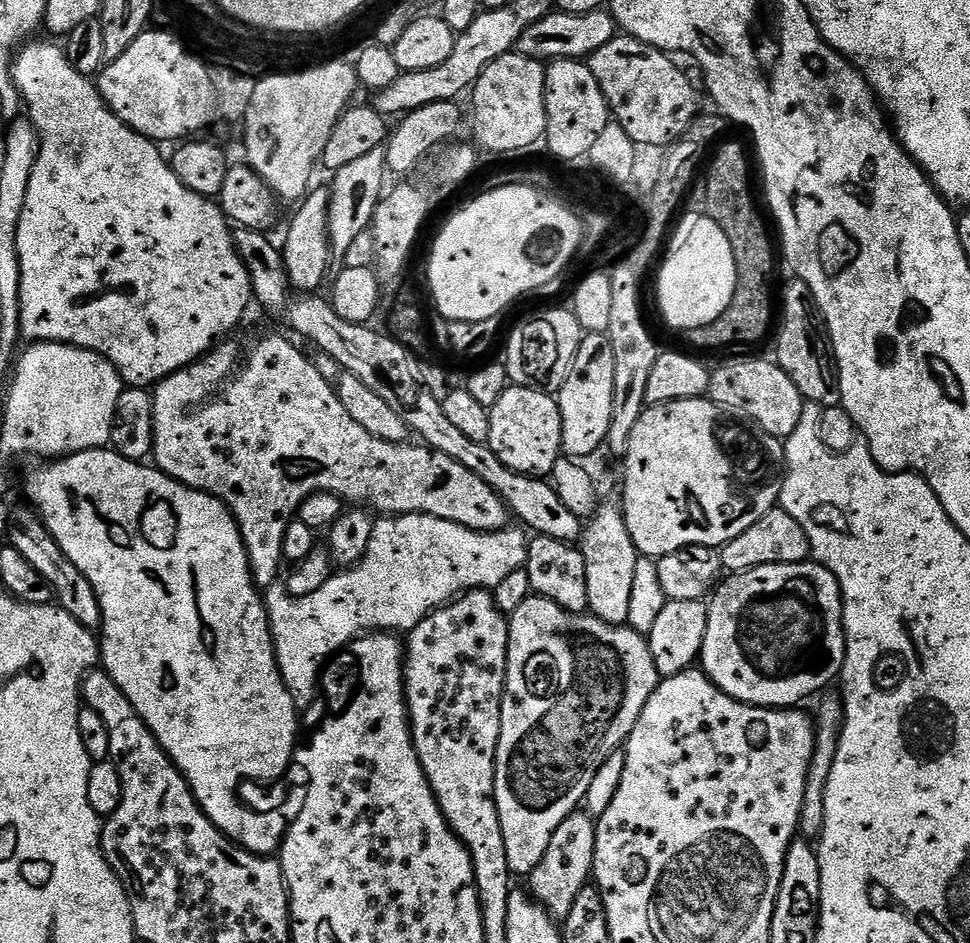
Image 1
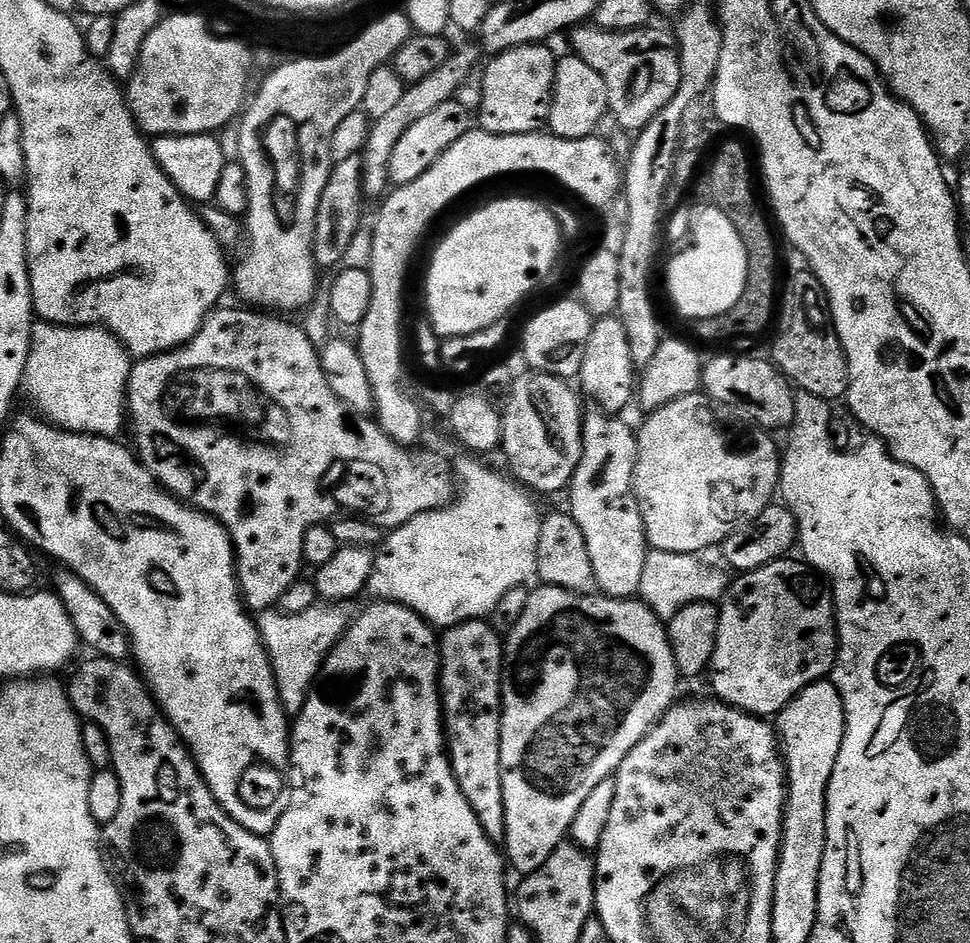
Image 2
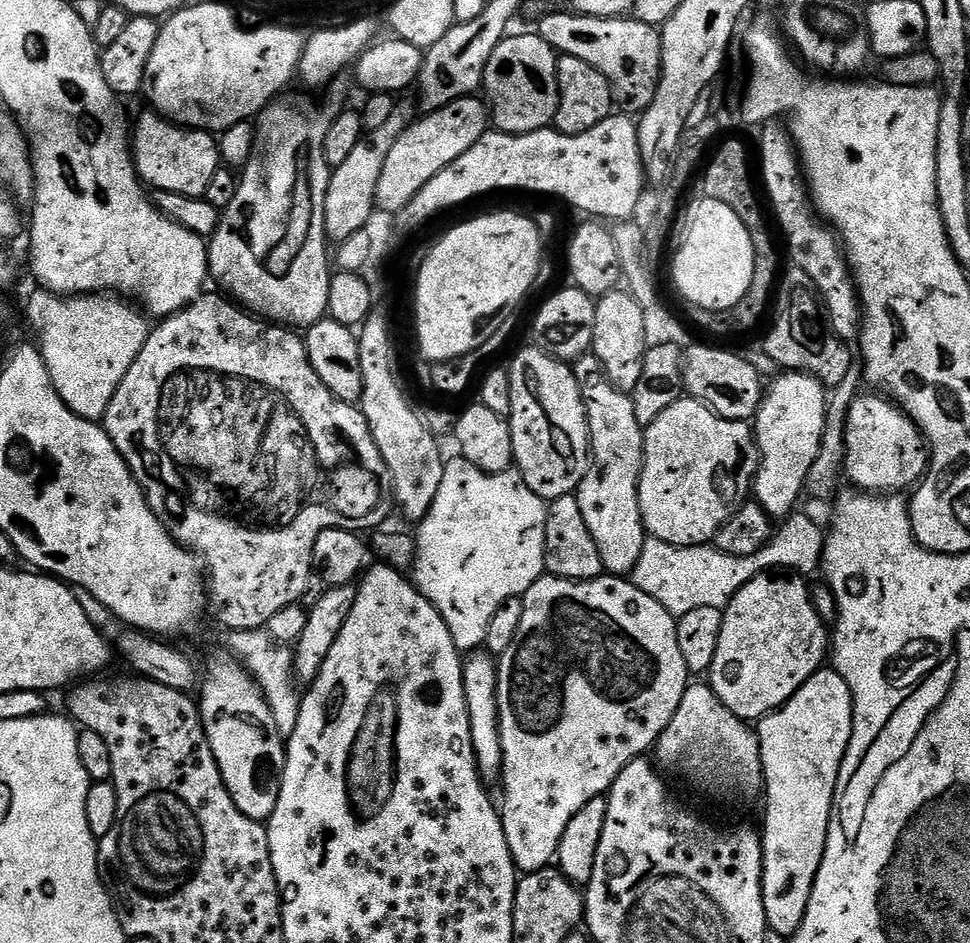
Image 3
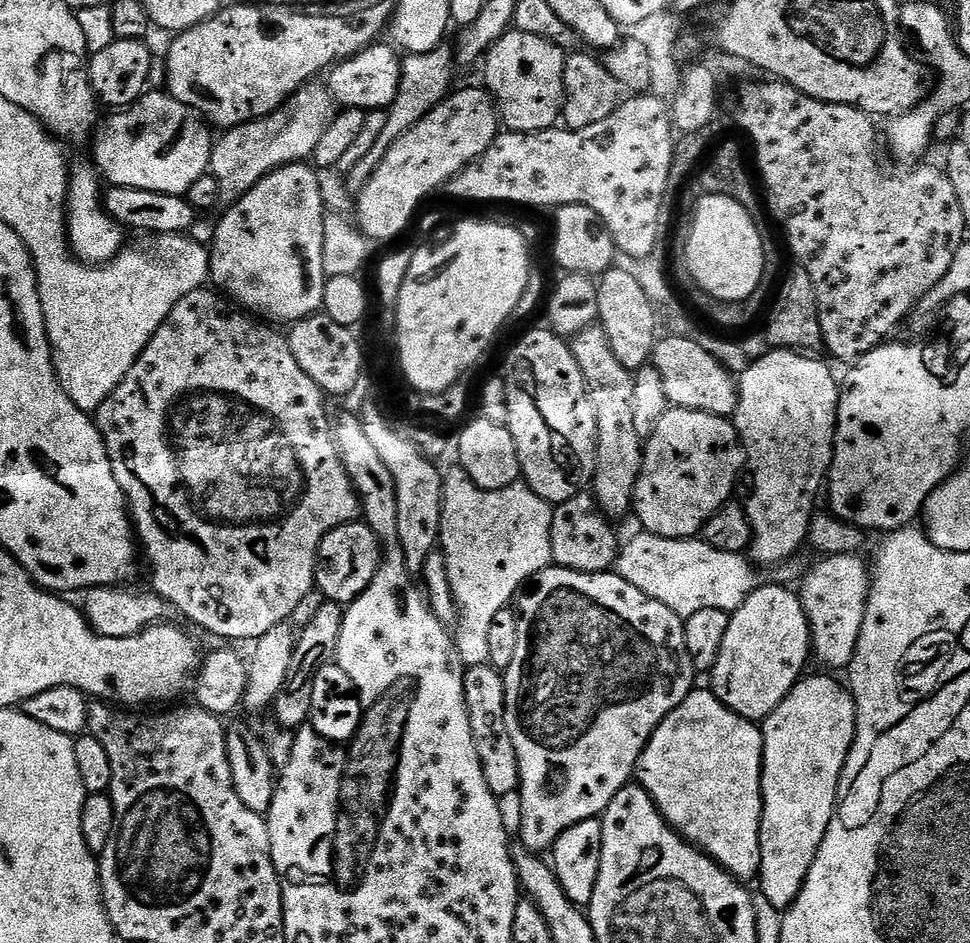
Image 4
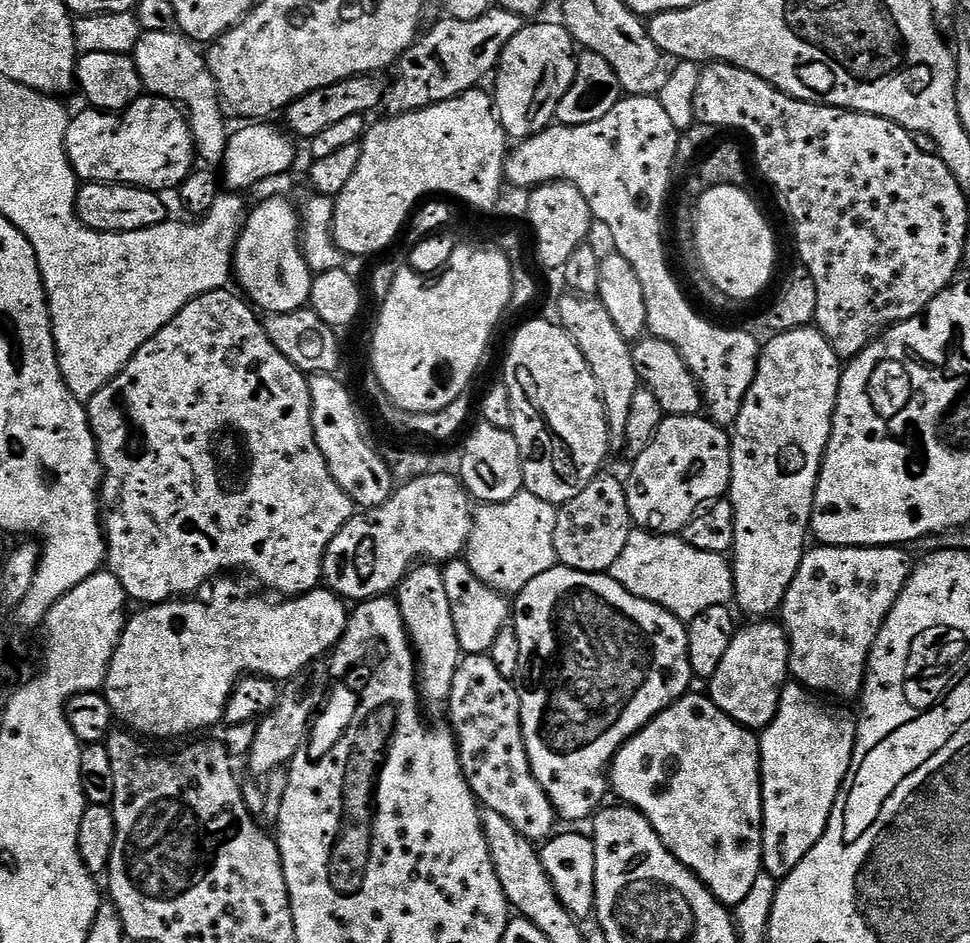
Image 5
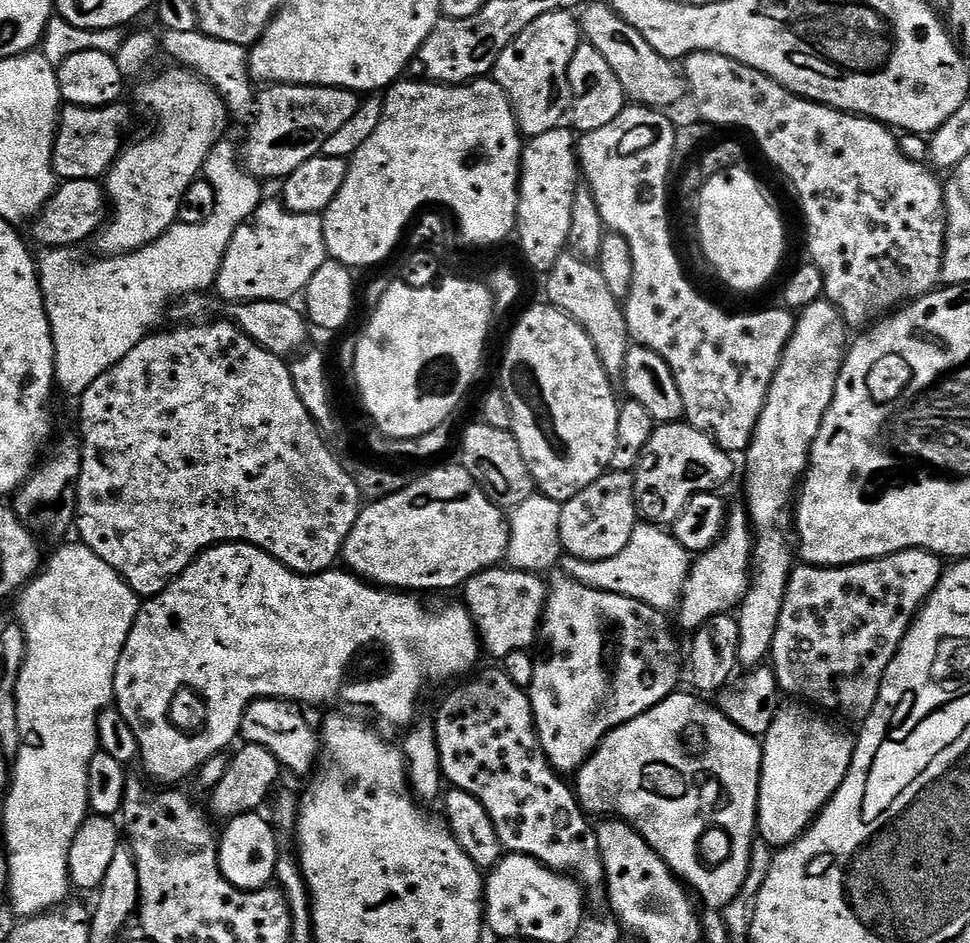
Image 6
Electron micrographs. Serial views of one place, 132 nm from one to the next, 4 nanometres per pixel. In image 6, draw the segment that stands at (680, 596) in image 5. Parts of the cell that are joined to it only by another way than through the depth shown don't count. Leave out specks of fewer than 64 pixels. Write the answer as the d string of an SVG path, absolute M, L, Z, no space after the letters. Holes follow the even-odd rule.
M647 522L637 523L634 534L622 550L614 558L605 560L573 560L569 559L569 577L594 588L601 588L604 592L613 592L640 600L651 608L661 610L675 609L680 602L680 595L684 593L684 584L688 581L690 554L680 545L671 531Z

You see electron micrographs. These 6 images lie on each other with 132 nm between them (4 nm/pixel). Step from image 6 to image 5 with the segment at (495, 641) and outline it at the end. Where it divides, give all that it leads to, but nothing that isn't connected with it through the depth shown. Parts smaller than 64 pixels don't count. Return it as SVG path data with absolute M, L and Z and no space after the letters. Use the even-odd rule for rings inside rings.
M467 559L449 560L443 565L446 598L450 598L450 614L454 616L454 630L458 633L458 646L464 656L483 656L491 653L498 630L510 620L510 604L501 593L483 584L470 570Z

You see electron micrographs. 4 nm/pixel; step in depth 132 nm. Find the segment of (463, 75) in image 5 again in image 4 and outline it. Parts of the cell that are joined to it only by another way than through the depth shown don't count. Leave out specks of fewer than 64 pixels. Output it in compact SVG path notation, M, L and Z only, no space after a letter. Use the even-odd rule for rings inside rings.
M441 46L430 50L426 54L408 54L400 62L400 81L398 82L398 94L394 102L386 109L388 117L386 126L382 129L380 137L374 141L374 146L358 161L352 170L347 172L348 188L352 194L358 194L366 186L366 182L374 174L374 170L382 162L386 150L402 138L415 124L422 122L430 110L434 110L445 96L449 95L452 80L452 68L454 69L454 52L451 47Z

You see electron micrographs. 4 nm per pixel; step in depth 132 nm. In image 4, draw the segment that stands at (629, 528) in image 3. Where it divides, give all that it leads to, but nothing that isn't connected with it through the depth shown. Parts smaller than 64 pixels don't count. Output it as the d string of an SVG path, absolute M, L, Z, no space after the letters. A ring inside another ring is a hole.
M594 323L571 337L570 347L578 370L582 370L588 401L594 410L596 423L596 475L591 487L601 510L609 518L629 515L636 495L636 483L640 477L640 463L644 461L642 438L634 430L634 382L633 369L622 366L610 350L606 330Z

